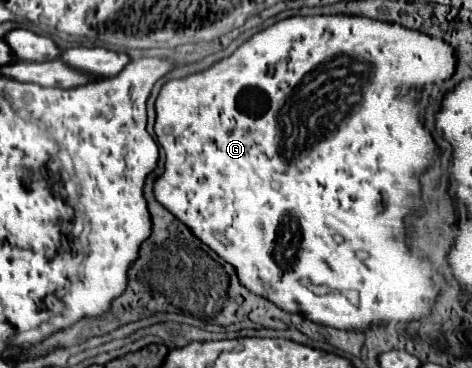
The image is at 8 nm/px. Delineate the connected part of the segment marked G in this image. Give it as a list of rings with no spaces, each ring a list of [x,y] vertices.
[[[294,16],[294,18],[286,18],[286,20],[280,20],[276,22],[274,26],[254,34],[248,42],[244,42],[230,58],[226,60],[220,60],[216,64],[212,64],[208,70],[200,72],[200,74],[192,74],[184,80],[170,80],[168,84],[162,86],[160,90],[160,96],[156,100],[156,126],[154,126],[154,132],[156,132],[156,138],[158,138],[158,144],[166,150],[166,172],[154,182],[154,194],[156,194],[156,200],[168,208],[178,220],[182,220],[204,244],[208,244],[220,258],[224,258],[226,262],[230,262],[232,266],[236,266],[236,272],[238,272],[238,278],[240,282],[256,292],[258,296],[264,296],[268,300],[272,300],[276,306],[280,306],[282,310],[286,312],[300,312],[304,314],[306,318],[318,322],[318,324],[330,324],[334,328],[342,328],[342,330],[368,330],[372,324],[382,324],[382,322],[410,322],[410,320],[420,320],[428,314],[428,308],[432,304],[432,298],[436,296],[436,288],[434,288],[434,282],[430,280],[434,270],[430,266],[428,260],[418,260],[410,254],[410,250],[406,248],[406,244],[400,240],[400,236],[404,234],[404,216],[408,214],[418,214],[418,210],[422,208],[422,200],[418,198],[420,196],[420,184],[416,180],[414,184],[414,178],[416,174],[424,172],[426,168],[434,166],[436,158],[438,158],[438,148],[434,146],[432,138],[428,136],[428,132],[424,130],[422,126],[422,120],[420,120],[420,112],[422,112],[422,102],[420,102],[420,94],[414,92],[416,88],[420,86],[428,86],[428,84],[434,84],[434,82],[442,82],[446,78],[450,78],[456,70],[456,54],[454,54],[454,48],[450,44],[446,44],[444,40],[438,40],[438,38],[430,38],[422,32],[416,32],[416,30],[408,30],[404,26],[398,26],[398,24],[388,24],[388,22],[378,22],[378,20],[368,20],[368,18],[362,18],[362,16]]]

